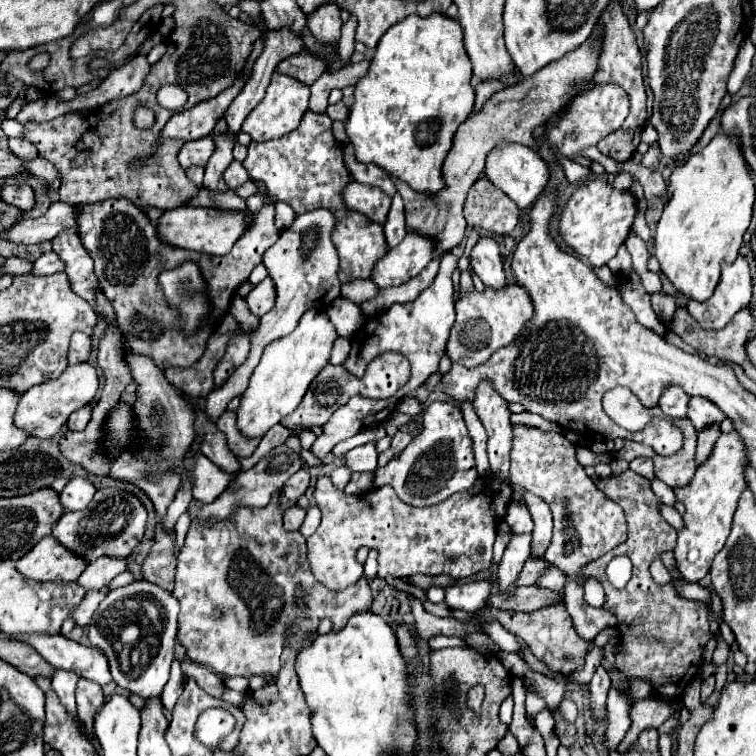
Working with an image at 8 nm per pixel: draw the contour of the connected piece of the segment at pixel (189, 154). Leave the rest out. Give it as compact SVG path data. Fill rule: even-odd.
M207 135L207 137L201 137L201 139L195 139L195 141L187 141L181 151L177 153L177 161L183 169L189 169L191 165L201 165L205 167L209 157L213 155L215 151L215 143L213 139Z

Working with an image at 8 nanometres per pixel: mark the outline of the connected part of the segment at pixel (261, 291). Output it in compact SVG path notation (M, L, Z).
M267 277L257 287L253 287L245 299L249 303L251 313L263 317L275 303L275 285L273 285L273 281Z

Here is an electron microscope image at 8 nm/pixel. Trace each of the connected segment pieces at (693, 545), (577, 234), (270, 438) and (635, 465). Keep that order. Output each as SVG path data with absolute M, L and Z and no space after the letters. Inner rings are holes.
M737 431L723 433L717 439L713 453L697 467L693 481L689 481L689 485L685 487L675 489L679 503L685 505L685 513L683 513L683 529L677 531L679 537L677 537L677 545L673 553L679 565L679 571L683 573L687 581L697 583L709 573L713 557L723 549L729 537L733 513L737 509L741 493L747 489L745 475L743 475L745 463L747 463L745 447Z
M599 177L589 179L565 203L559 217L559 235L567 247L585 257L593 267L603 267L629 237L635 211L637 199L631 191L619 191Z
M280 423L274 425L261 438L261 442L251 457L243 459L237 457L241 463L241 471L246 471L259 462L271 449L285 443L286 439L293 434L292 431L283 427Z
M637 457L637 459L633 459L629 463L629 469L635 471L635 473L639 473L639 475L643 475L643 477L647 477L647 479L653 479L655 477L655 473L653 473L653 461L651 459Z

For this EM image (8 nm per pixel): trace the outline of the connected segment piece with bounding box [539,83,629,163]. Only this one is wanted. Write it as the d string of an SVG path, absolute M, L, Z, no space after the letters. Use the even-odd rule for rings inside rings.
M613 83L597 85L597 87L577 95L571 101L565 115L559 117L557 127L547 125L547 141L539 141L539 145L541 145L539 155L547 163L551 163L555 159L555 153L559 153L563 157L579 155L581 149L585 149L589 145L597 145L603 137L617 131L623 125L627 115L629 115L629 97L627 97L627 93L619 85L613 85Z

